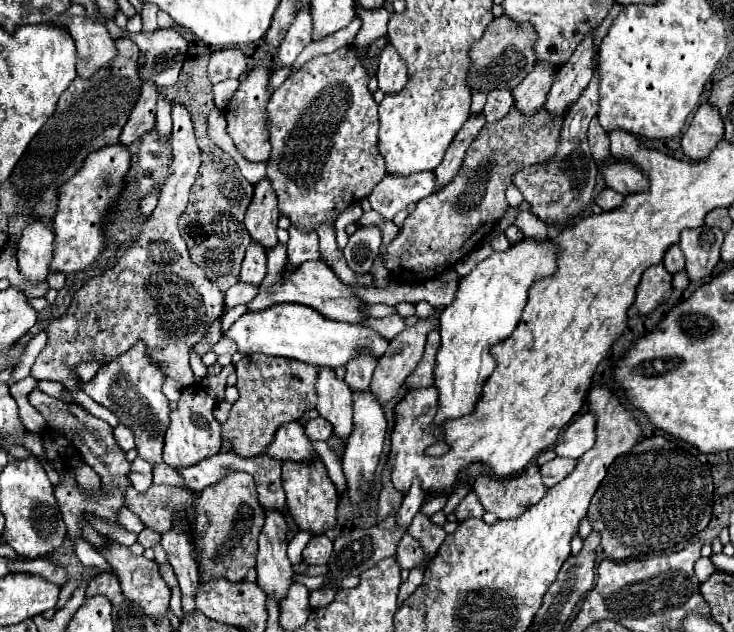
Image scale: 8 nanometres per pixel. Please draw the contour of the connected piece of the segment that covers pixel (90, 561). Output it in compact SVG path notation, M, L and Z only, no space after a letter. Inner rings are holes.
M83 539L75 540L74 543L75 555L83 563L83 566L96 566L105 573L113 573L112 567L92 544Z

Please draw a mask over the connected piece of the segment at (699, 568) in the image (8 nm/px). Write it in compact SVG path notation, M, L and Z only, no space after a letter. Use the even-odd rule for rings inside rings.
M700 558L700 560L696 562L696 566L694 566L694 572L696 572L696 576L698 576L700 582L706 582L706 580L710 578L710 574L716 572L716 568L714 568L714 564L710 562L710 558Z

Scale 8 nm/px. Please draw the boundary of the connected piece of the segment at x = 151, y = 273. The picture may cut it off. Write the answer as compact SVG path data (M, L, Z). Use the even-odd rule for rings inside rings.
M176 104L172 120L170 176L162 186L156 210L116 266L88 280L76 292L66 314L46 324L48 344L32 366L32 378L54 380L66 390L78 392L80 376L76 366L80 362L100 362L104 366L142 340L148 356L166 376L182 382L182 386L190 386L196 380L190 370L190 350L208 334L210 324L224 314L224 294L190 260L186 242L178 232L178 216L188 204L190 188L200 168L200 148L186 108Z

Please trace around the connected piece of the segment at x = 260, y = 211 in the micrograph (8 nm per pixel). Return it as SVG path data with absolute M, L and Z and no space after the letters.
M264 178L254 186L254 196L244 218L246 230L252 236L252 242L260 244L266 250L274 248L278 244L278 238L276 238L278 218L280 218L280 212L278 212L276 194L272 192L272 186Z

